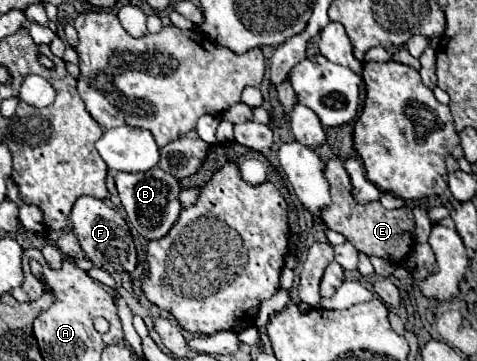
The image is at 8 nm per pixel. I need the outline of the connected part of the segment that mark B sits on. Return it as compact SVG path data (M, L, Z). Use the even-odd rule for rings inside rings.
M151 168L141 174L119 172L115 176L115 182L117 182L121 204L127 212L127 220L137 228L137 232L141 236L145 236L147 240L163 238L171 230L171 226L175 224L175 220L179 218L179 212L181 212L179 180L175 176L169 176L169 172L165 172L161 168Z

